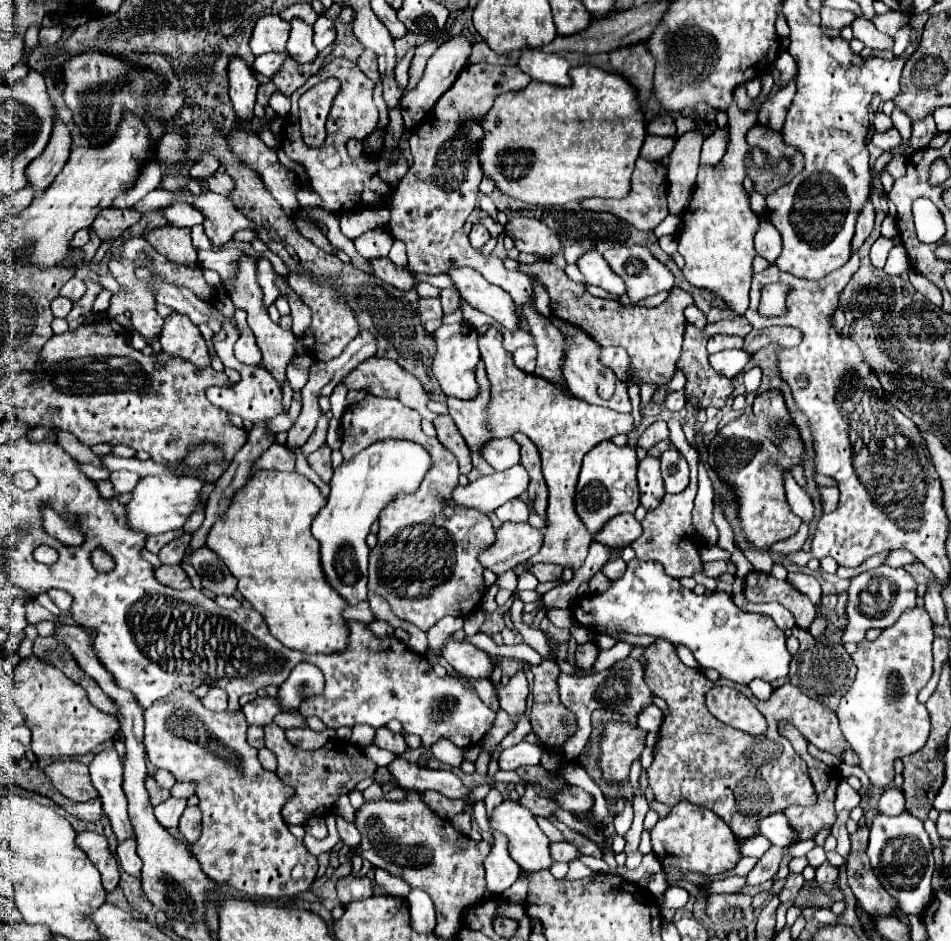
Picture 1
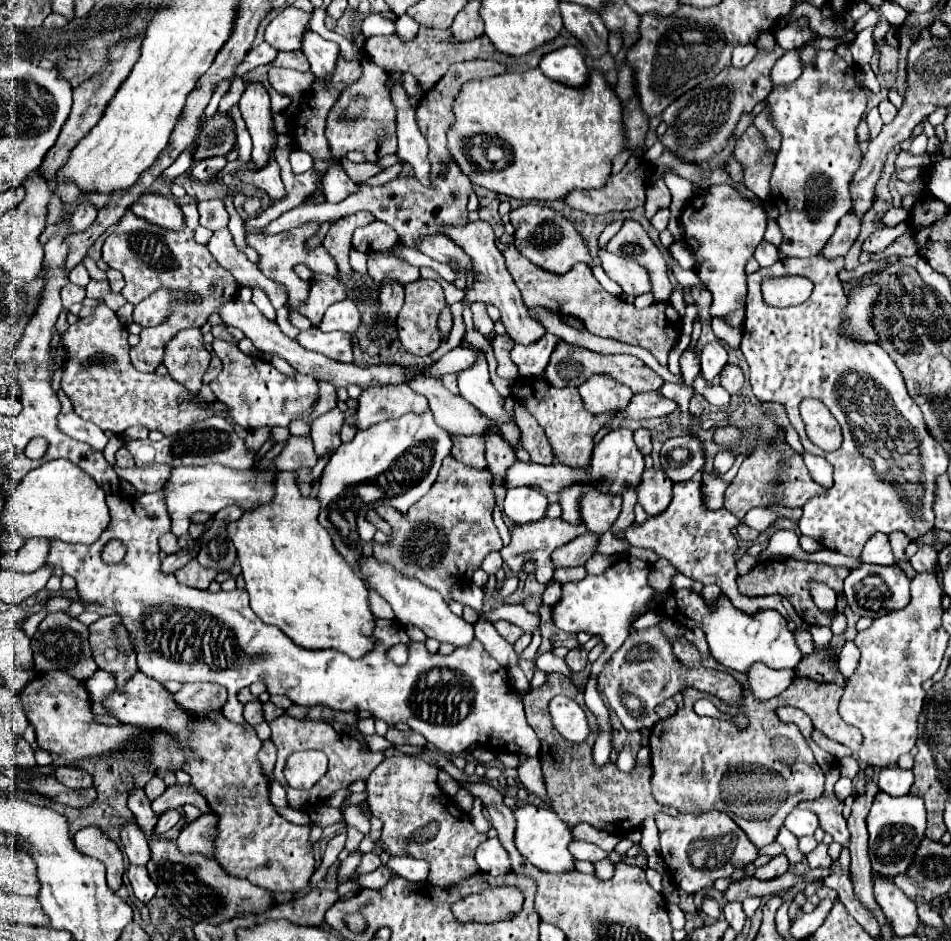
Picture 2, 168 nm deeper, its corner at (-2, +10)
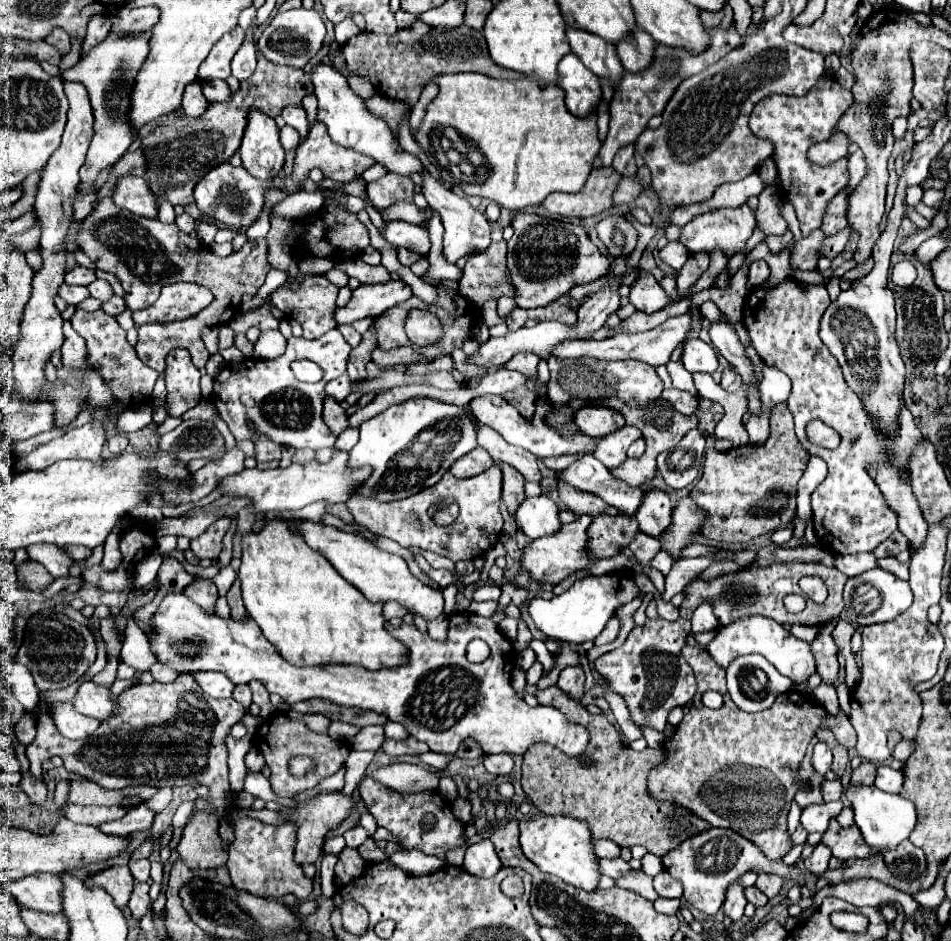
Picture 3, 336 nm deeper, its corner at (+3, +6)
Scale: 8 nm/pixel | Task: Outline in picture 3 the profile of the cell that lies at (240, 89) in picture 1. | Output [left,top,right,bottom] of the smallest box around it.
[239,110,285,180]

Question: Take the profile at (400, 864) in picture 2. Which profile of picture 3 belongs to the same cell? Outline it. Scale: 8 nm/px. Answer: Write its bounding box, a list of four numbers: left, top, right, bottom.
[391,850,443,876]

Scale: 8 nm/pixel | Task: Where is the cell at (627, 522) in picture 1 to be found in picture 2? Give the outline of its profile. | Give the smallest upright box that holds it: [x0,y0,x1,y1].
[580,490,622,536]

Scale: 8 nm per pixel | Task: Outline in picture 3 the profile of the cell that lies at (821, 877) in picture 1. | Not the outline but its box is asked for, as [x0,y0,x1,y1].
[805,844,831,876]

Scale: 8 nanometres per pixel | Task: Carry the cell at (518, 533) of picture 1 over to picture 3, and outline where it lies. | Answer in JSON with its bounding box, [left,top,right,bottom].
[521,516,597,584]

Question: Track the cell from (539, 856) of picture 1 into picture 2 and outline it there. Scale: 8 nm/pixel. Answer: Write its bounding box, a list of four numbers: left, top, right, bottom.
[514,804,574,872]

